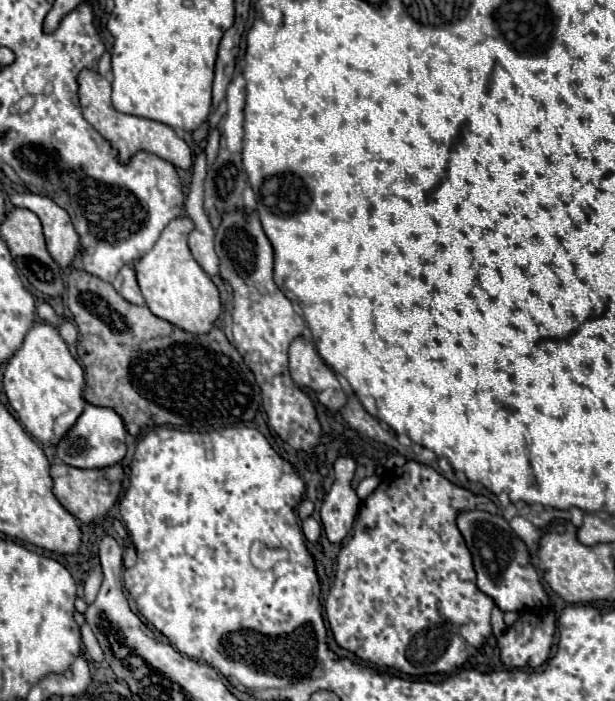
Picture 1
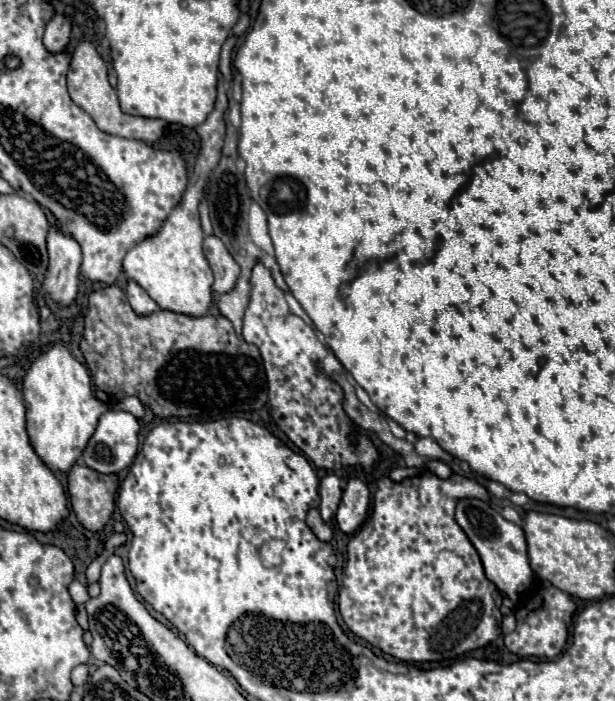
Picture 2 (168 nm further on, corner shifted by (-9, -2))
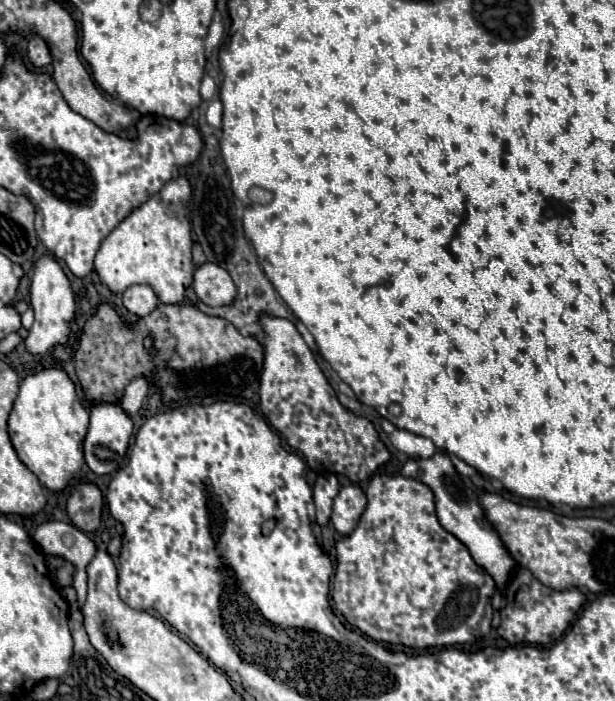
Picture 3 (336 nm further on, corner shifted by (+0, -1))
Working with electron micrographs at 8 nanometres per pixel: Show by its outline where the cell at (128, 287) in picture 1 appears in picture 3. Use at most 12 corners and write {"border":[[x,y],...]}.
{"border":[[133,285],[123,293],[123,305],[137,317],[157,307],[147,285]]}

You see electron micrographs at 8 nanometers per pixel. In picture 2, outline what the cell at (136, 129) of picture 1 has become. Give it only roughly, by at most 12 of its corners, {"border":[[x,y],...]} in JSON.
{"border":[[80,40],[68,94],[112,136],[156,142],[168,124],[120,110],[96,48]]}

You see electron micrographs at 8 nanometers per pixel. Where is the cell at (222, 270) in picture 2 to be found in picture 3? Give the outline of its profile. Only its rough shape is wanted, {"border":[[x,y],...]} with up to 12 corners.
{"border":[[211,261],[195,269],[193,289],[211,307],[235,299],[231,275]]}

